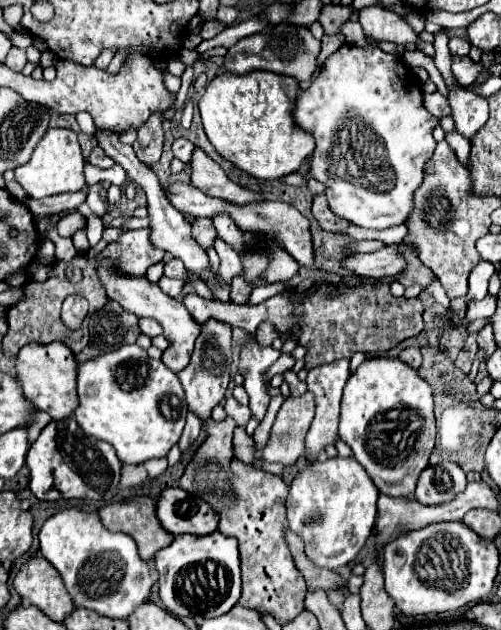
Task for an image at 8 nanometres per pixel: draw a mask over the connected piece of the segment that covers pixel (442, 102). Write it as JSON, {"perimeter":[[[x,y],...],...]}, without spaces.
{"perimeter":[[[435,91],[435,93],[425,93],[423,101],[425,101],[427,109],[429,109],[437,119],[441,119],[441,117],[445,117],[445,115],[451,113],[451,107],[449,107],[447,97],[443,97],[443,95],[437,93],[437,91]]]}

